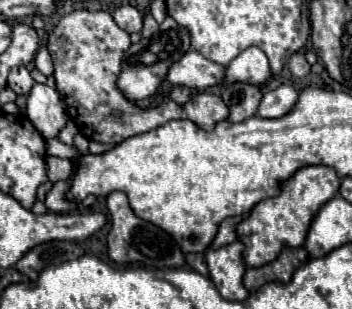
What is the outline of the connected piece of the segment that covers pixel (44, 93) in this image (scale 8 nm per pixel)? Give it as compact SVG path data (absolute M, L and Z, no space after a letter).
M34 84L28 94L28 108L26 116L34 124L34 128L48 140L56 138L58 132L68 122L66 104L60 98L60 94L46 86L46 84Z

